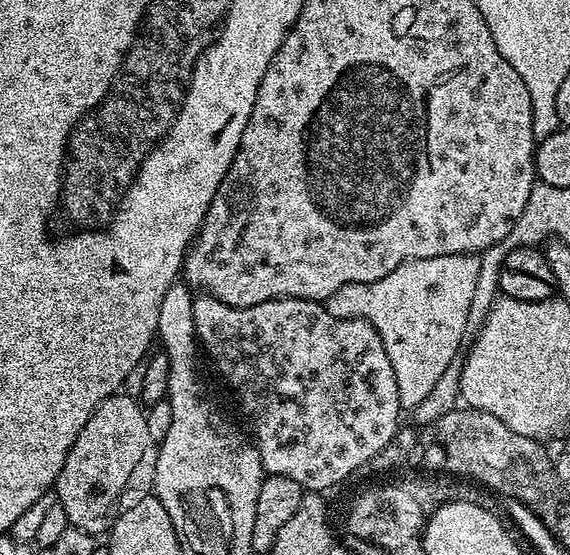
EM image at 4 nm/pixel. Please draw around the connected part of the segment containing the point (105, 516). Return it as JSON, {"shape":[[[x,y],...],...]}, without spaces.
{"shape":[[[119,391],[98,404],[88,423],[84,423],[56,482],[57,504],[64,507],[73,528],[105,534],[118,518],[118,500],[129,489],[153,490],[159,444],[152,441],[145,421],[143,406]]]}

